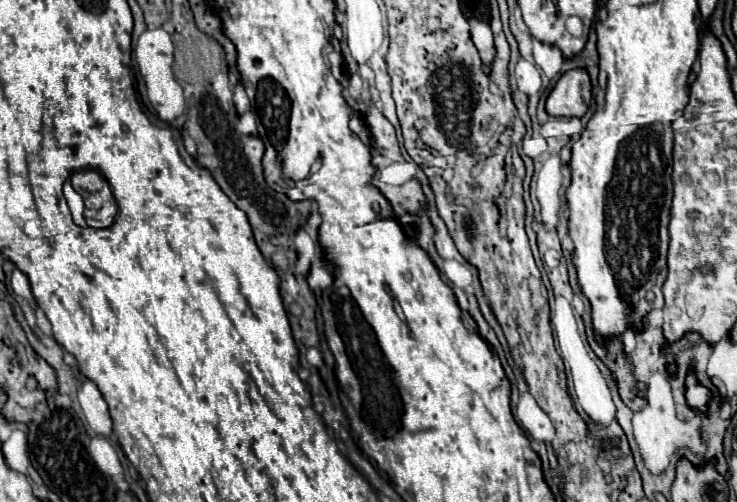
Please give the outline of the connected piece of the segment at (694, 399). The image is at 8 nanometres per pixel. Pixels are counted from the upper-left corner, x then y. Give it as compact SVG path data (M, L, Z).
M688 373L688 379L686 379L686 401L688 401L688 405L694 409L706 409L708 399L710 399L710 391L696 381L694 373Z

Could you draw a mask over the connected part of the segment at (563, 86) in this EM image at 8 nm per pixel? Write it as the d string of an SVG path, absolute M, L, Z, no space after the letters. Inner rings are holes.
M582 69L566 71L546 99L546 113L552 117L584 117L590 107L590 77Z

